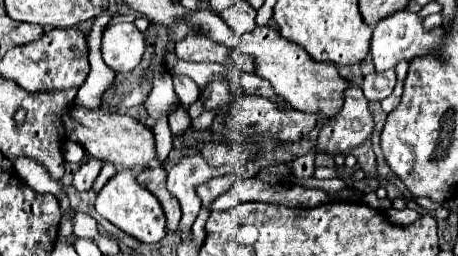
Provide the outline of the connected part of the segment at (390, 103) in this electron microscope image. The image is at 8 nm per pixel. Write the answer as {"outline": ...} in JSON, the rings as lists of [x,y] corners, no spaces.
{"outline":[[[397,83],[395,85],[395,91],[387,97],[387,99],[383,99],[381,101],[381,107],[383,107],[383,111],[387,111],[387,113],[391,113],[397,105],[399,105],[399,101],[401,101],[401,95],[403,95],[403,83]]]}

